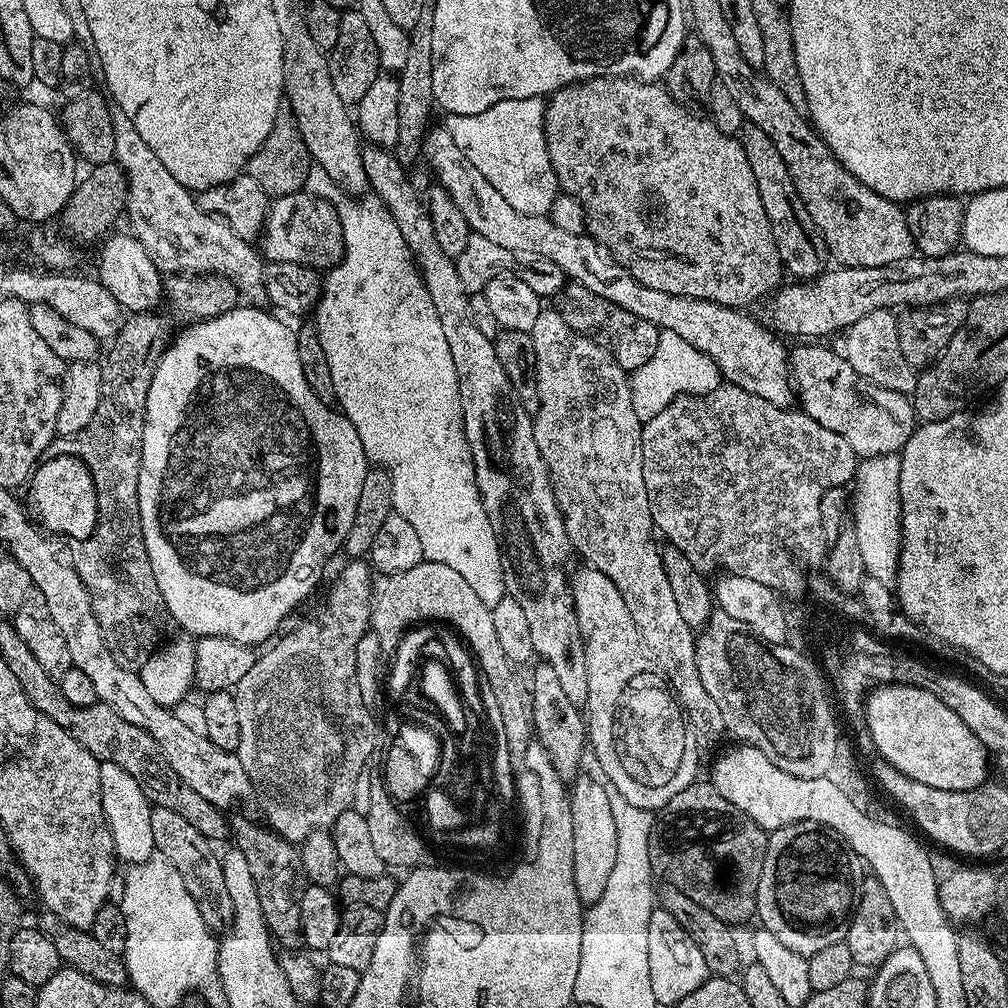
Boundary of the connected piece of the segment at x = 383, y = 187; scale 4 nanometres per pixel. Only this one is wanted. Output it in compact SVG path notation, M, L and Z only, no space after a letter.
M368 146L364 148L362 160L366 166L366 176L375 195L379 196L383 204L390 210L390 214L394 218L394 222L398 222L398 230L402 230L402 238L406 242L412 258L416 262L420 275L424 278L426 290L430 290L430 302L434 302L434 311L438 313L438 318L442 321L442 331L446 342L450 346L450 354L454 357L454 366L458 374L458 386L460 387L460 401L462 402L462 410L464 411L464 437L468 443L468 449L472 452L472 465L474 466L474 474L476 475L476 485L480 491L482 498L482 506L486 510L486 514L490 518L490 522L494 526L497 536L500 537L500 551L504 558L504 591L507 595L513 596L518 602L518 606L522 606L522 611L526 613L526 619L530 621L530 638L534 642L534 650L536 656L542 658L543 663L554 666L554 671L561 682L563 690L570 698L570 702L574 702L578 706L584 706L588 703L588 691L586 690L586 654L584 653L584 643L582 642L582 634L578 630L578 614L574 610L574 602L572 601L572 589L570 587L570 576L564 567L568 564L568 555L573 555L574 549L572 543L568 541L566 534L566 526L564 519L560 513L560 507L556 501L556 495L552 489L552 479L548 473L546 462L542 458L542 454L538 450L538 442L534 442L534 426L532 425L533 413L529 412L526 405L518 398L518 394L514 390L514 386L510 382L510 378L506 374L506 370L502 366L502 362L496 353L496 346L493 340L486 338L486 334L482 334L482 330L478 330L478 326L474 326L474 318L470 310L470 293L466 290L466 286L462 286L462 281L458 279L458 270L456 269L456 261L443 253L441 246L434 234L431 216L428 213L427 203L422 196L416 193L414 185L408 181L409 169L405 165L400 164L396 155L393 155L389 149Z

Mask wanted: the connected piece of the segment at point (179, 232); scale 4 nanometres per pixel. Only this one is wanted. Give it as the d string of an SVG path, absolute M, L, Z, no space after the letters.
M113 107L115 163L128 179L126 221L131 235L142 242L146 254L162 274L215 274L225 276L240 291L241 297L253 305L267 301L264 286L266 264L261 253L249 241L243 240L220 216L202 210L197 197L162 162L158 154L146 146L142 134L126 118L126 110Z

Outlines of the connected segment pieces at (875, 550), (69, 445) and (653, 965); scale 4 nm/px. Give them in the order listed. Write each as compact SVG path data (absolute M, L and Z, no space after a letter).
M897 453L865 456L857 463L854 499L850 504L850 527L858 538L864 571L886 585L896 582L900 557L900 457Z
M80 435L78 436L60 436L52 441L50 455L41 459L37 464L35 472L30 477L30 483L27 485L28 500L26 496L26 508L30 513L33 521L41 529L50 526L50 534L54 530L58 530L58 538L63 532L70 532L74 536L86 536L92 530L94 524L94 516L96 516L96 506L94 506L94 490L92 490L92 482L84 470L84 460L82 460L83 452L79 447Z
M656 906L652 909L650 930L646 930L646 954L650 958L650 987L654 990L657 1005L675 1006L686 998L686 994L694 994L698 986L710 979L702 950L698 950L694 938L678 926L678 921L665 908Z

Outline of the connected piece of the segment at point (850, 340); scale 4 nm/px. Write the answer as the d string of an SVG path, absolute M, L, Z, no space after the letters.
M887 308L874 310L866 314L866 318L858 318L858 322L854 322L843 333L842 355L850 362L850 366L854 366L854 370L871 384L877 384L886 390L911 394L918 372L908 365L906 358L902 358L902 346L898 346L896 318L897 313Z

